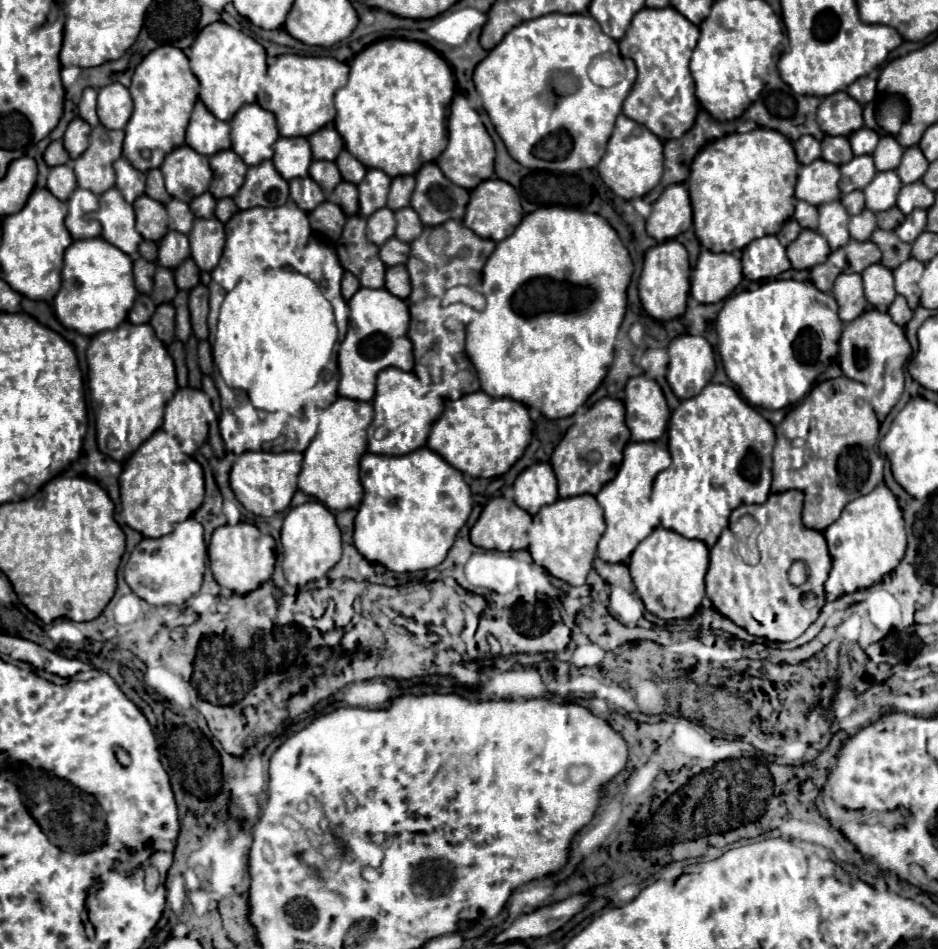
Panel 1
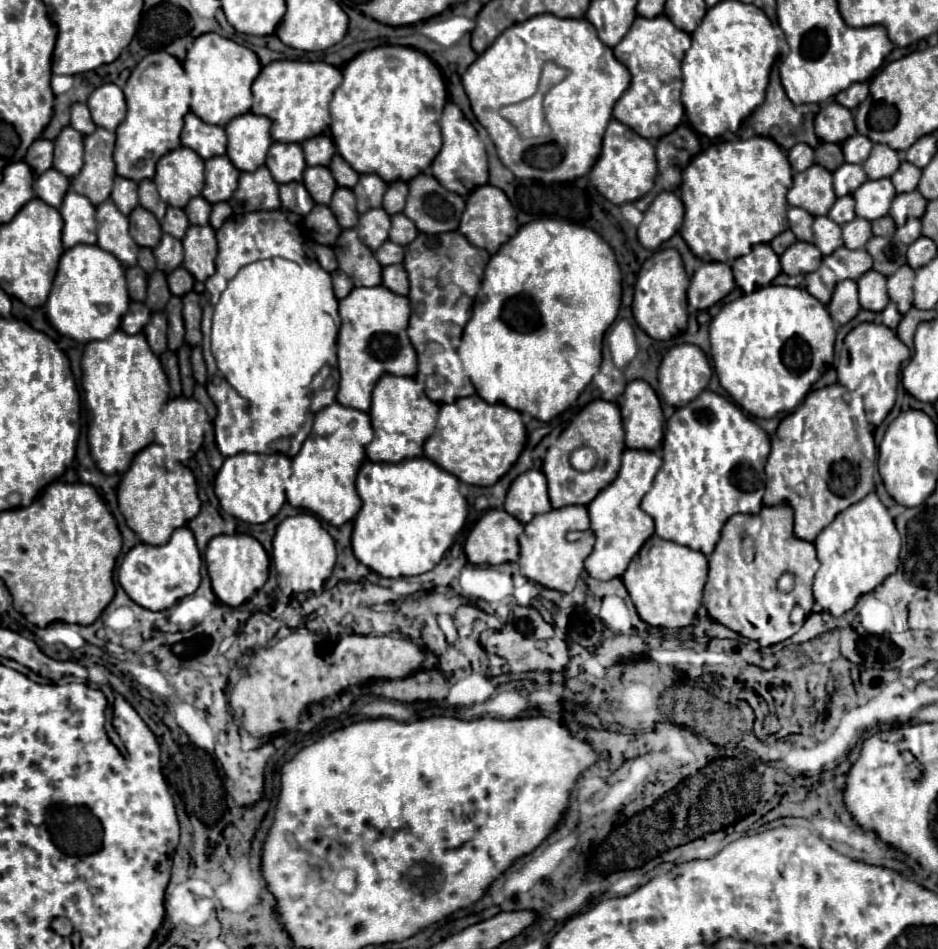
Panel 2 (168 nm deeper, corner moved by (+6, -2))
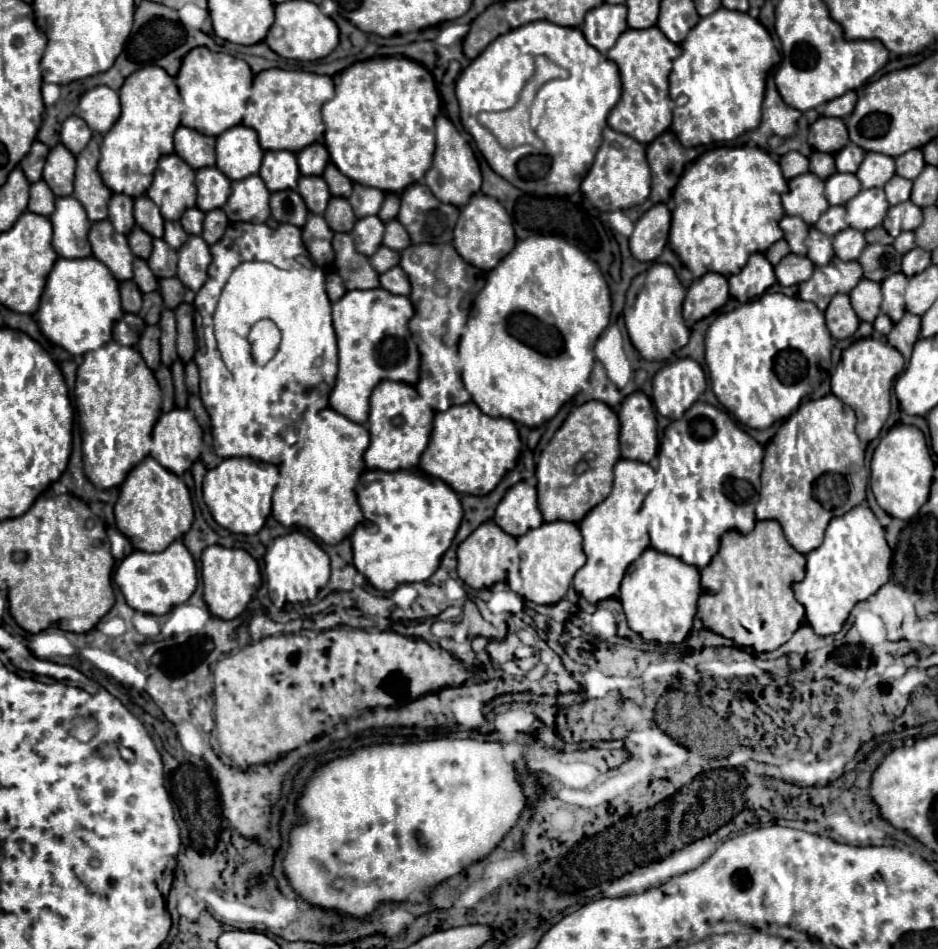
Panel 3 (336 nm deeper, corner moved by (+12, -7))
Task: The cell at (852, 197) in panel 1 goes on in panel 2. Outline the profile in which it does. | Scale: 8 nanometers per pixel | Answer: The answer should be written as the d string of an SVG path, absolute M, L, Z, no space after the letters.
M842 196L834 202L834 206L828 212L828 218L834 218L834 222L838 222L838 226L850 222L856 218L854 214L854 198L852 196Z

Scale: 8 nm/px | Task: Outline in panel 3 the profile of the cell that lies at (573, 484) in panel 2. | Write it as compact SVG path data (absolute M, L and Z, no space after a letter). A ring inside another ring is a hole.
M588 401L568 415L564 425L554 433L548 447L542 451L536 465L538 505L544 521L560 519L580 523L580 519L584 519L584 515L596 507L596 503L610 495L614 465L620 459L618 431L620 423L616 413L602 401ZM588 451L594 453L594 459L588 461L588 469L584 473L576 473L576 465Z

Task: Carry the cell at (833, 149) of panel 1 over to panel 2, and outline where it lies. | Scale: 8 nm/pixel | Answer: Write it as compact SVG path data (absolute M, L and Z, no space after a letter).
M820 144L814 152L816 152L816 164L824 166L830 172L834 172L838 166L844 164L844 156L838 144Z

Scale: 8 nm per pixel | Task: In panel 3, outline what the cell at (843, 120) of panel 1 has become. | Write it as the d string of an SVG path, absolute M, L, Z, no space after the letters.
M818 117L812 125L810 125L810 133L808 133L808 143L812 145L812 149L822 151L822 153L836 153L840 151L840 147L844 147L848 143L848 131L842 119L836 117Z

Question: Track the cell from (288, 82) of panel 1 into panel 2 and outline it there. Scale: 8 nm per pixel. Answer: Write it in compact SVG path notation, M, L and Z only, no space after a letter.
M278 60L262 68L252 84L254 104L252 112L266 116L272 122L270 136L276 142L304 142L314 134L324 134L330 128L328 104L342 82L342 72L326 62L298 62Z

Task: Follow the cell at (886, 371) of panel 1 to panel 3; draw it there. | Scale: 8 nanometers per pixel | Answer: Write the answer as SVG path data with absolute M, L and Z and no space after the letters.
M872 337L858 339L848 349L842 351L841 360L831 376L831 393L856 411L858 417L856 433L864 443L876 439L882 425L886 423L890 413L892 381L902 369L904 369L902 353L880 339L872 339Z

